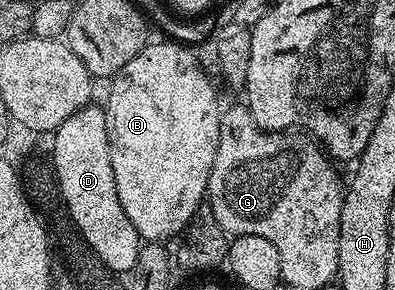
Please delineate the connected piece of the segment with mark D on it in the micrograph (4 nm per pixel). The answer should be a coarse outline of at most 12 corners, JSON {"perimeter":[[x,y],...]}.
{"perimeter":[[105,111],[53,131],[58,191],[115,274],[137,257],[116,194]]}

